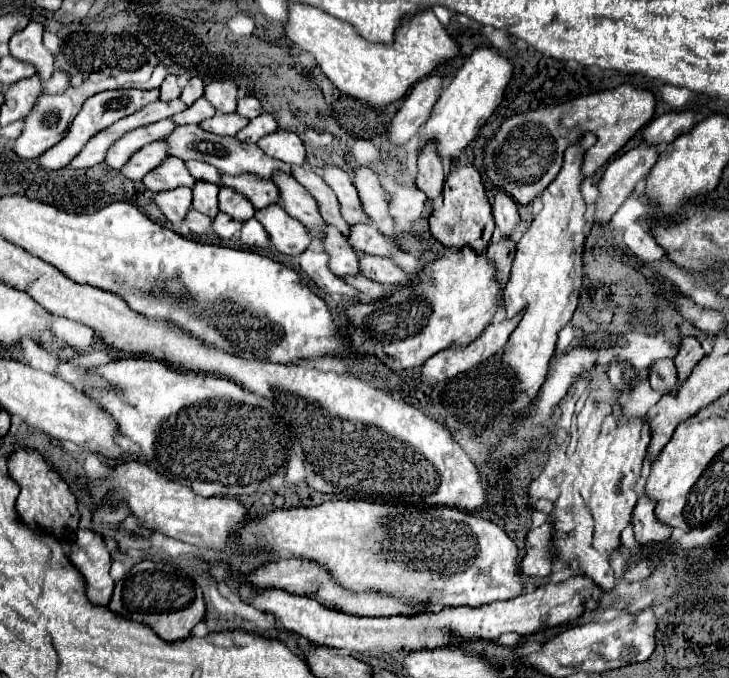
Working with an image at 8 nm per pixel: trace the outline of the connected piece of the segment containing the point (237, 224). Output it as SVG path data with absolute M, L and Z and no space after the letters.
M218 213L212 221L212 231L220 237L220 239L232 239L238 231L242 229L242 221L236 221L224 213Z

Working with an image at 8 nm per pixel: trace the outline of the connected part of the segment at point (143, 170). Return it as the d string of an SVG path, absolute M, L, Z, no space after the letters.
M164 141L148 143L148 147L142 147L140 151L136 151L136 153L128 159L128 163L120 169L120 173L122 173L126 179L140 181L148 171L152 171L154 167L158 167L164 157L168 157L168 153L166 153L166 143L164 143Z

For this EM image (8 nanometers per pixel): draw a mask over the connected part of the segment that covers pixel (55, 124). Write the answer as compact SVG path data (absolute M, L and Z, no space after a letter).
M84 81L82 87L66 89L66 91L60 93L60 95L46 95L46 93L42 93L42 95L38 97L38 101L36 101L32 113L24 119L24 129L22 129L22 133L18 135L18 139L16 139L16 143L14 143L14 147L12 147L14 153L16 153L18 157L22 157L22 159L34 159L34 157L40 157L46 149L50 149L50 147L54 147L56 143L60 143L60 141L64 139L64 135L68 133L68 127L70 127L72 119L76 117L76 113L80 111L82 103L84 103L88 97L92 97L94 93L104 91L104 89L100 89L102 83L104 83L104 81L100 81L100 83Z

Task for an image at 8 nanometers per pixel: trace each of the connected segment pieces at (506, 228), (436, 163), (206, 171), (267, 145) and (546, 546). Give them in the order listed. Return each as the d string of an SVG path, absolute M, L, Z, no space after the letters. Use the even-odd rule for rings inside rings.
M496 193L494 195L494 221L496 221L496 227L500 229L502 237L504 235L508 235L508 237L514 235L520 217L518 217L516 203L506 193Z
M424 147L424 151L420 151L418 155L418 181L416 181L418 189L422 189L428 199L436 199L442 195L442 187L444 187L444 171L442 171L442 163L440 157L436 155L434 147Z
M188 161L186 163L188 171L194 175L196 181L208 181L208 183L220 183L220 171L216 167L210 167L208 163L202 161Z
M280 129L272 135L266 135L260 139L258 147L268 155L278 161L284 161L288 165L302 165L304 163L304 145L302 139L286 129Z
M550 523L532 529L526 537L526 555L522 557L522 573L532 577L546 577L552 571L552 531Z

